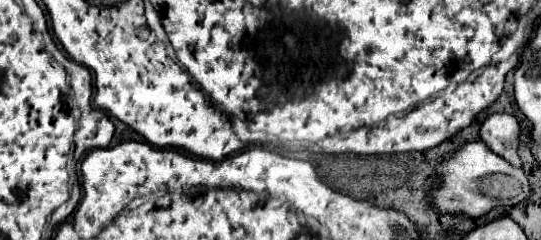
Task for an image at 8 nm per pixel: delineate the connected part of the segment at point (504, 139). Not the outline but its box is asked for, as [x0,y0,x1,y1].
[479,113,521,167]

